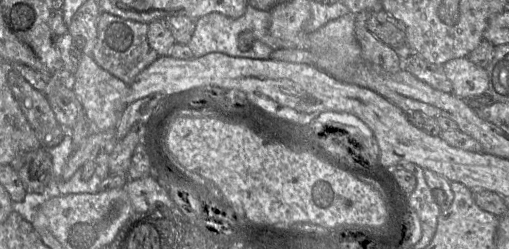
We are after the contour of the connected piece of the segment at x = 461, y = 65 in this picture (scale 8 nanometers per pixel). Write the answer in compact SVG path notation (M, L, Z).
M467 57L448 60L443 64L443 68L457 97L465 99L488 91L486 69L476 65Z

